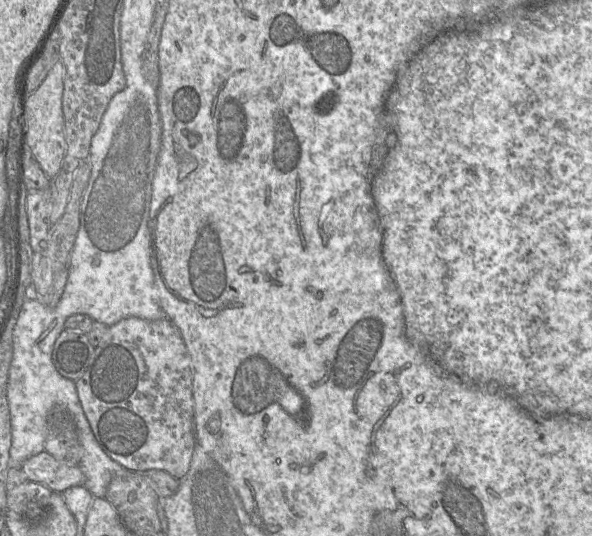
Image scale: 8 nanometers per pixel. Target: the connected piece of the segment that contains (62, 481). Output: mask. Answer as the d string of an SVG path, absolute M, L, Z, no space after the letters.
M43 451L28 458L20 466L27 480L62 493L73 486L83 486L85 476L79 465L68 465Z

